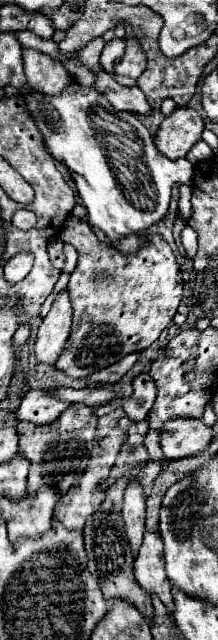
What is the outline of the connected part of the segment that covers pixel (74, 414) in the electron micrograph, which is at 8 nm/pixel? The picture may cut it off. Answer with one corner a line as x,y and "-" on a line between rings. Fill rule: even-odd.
72,404
56,422
48,426
34,426
26,422
16,422
16,432
18,432
18,448
20,454
32,462
40,460
52,460
52,458
76,458
76,456
88,456
92,446
96,444
96,416
94,408
86,404

